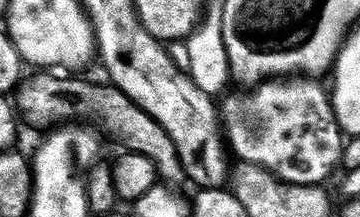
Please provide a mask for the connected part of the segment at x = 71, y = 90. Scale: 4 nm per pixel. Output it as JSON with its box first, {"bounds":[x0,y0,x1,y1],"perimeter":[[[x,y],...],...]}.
{"bounds":[17,73,189,189],"perimeter":[[[35,73],[32,79],[30,76],[18,88],[17,107],[26,122],[28,119],[35,127],[49,127],[53,123],[66,124],[63,123],[66,119],[75,119],[78,115],[92,115],[109,134],[116,135],[124,143],[127,151],[136,151],[149,157],[166,186],[179,189],[183,182],[188,182],[189,176],[177,153],[177,145],[173,145],[173,137],[169,137],[169,133],[161,129],[159,122],[144,113],[125,92],[114,85],[94,87],[79,79],[58,79],[55,75],[58,74]]]}

